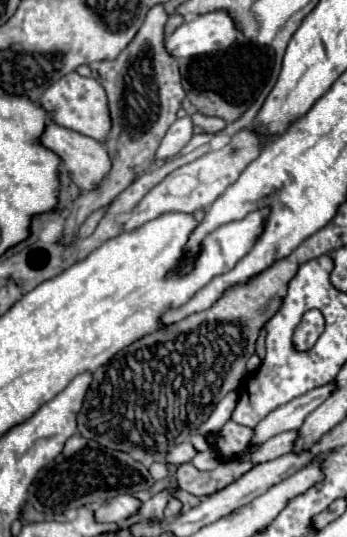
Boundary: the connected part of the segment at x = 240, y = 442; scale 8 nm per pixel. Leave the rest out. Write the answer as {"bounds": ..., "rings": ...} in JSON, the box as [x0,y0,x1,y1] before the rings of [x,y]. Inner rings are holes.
{"bounds":[214,421,252,459],"rings":[[[228,421],[214,437],[214,449],[222,459],[228,459],[240,451],[244,451],[244,445],[252,439],[252,431],[246,431],[244,425],[238,425],[234,421]]]}

